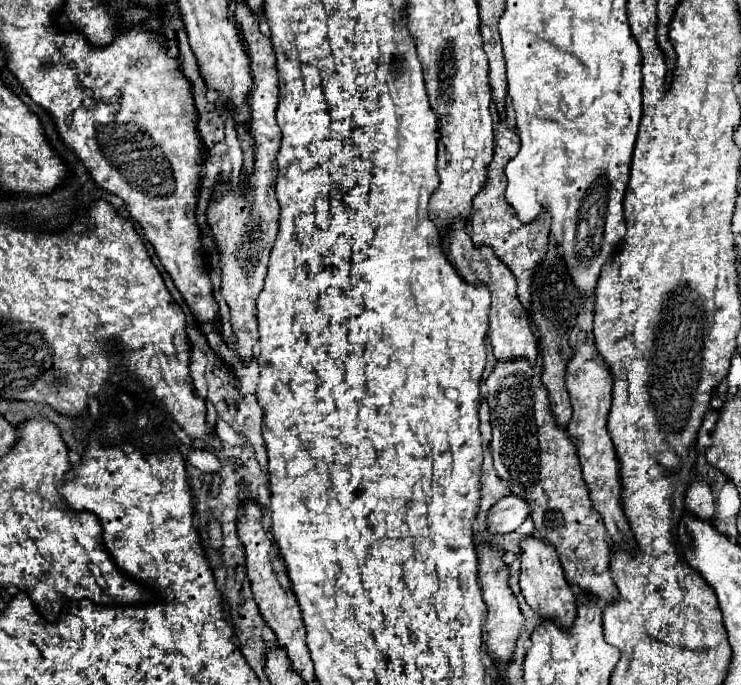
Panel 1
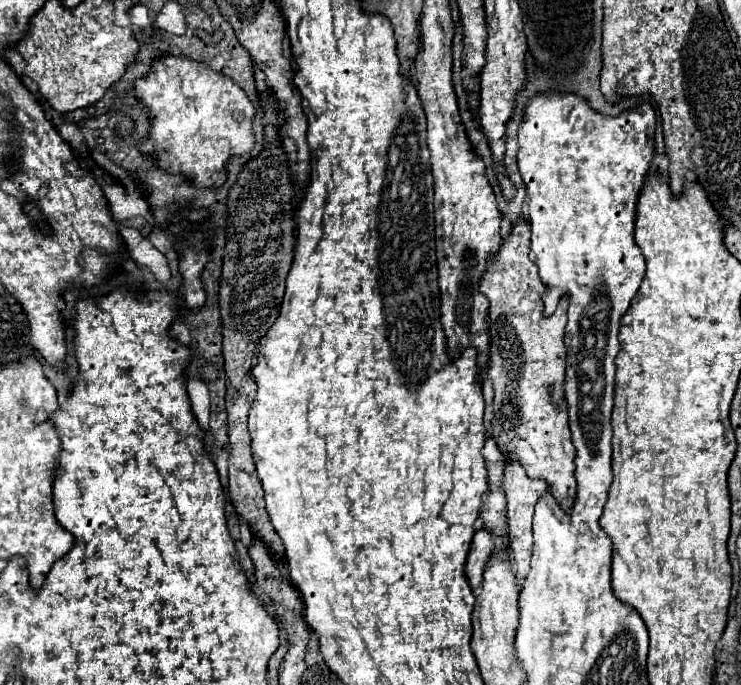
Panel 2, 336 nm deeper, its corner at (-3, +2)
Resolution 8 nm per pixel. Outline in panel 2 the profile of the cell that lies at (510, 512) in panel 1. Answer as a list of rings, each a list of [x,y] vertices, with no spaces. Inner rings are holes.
[[[482,528],[474,534],[472,548],[470,548],[470,554],[466,560],[466,578],[472,588],[478,588],[482,584],[482,572],[484,572],[484,566],[486,566],[490,554],[494,552],[494,548],[496,548],[494,538],[486,528]]]

